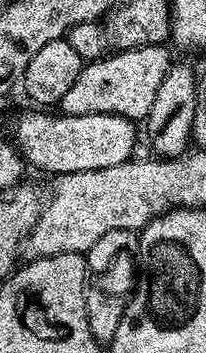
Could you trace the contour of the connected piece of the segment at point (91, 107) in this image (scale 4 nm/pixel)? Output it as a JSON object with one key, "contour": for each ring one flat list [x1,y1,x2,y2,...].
{"contour":[[165,45,141,46,131,50,118,50,109,56,103,56,97,62,83,65,80,76,76,76,76,84,68,88,60,103,61,113,64,114,119,114,131,120,145,119,150,113,152,104,156,100,156,92,160,92,160,84,172,65,172,57,166,51]]}

